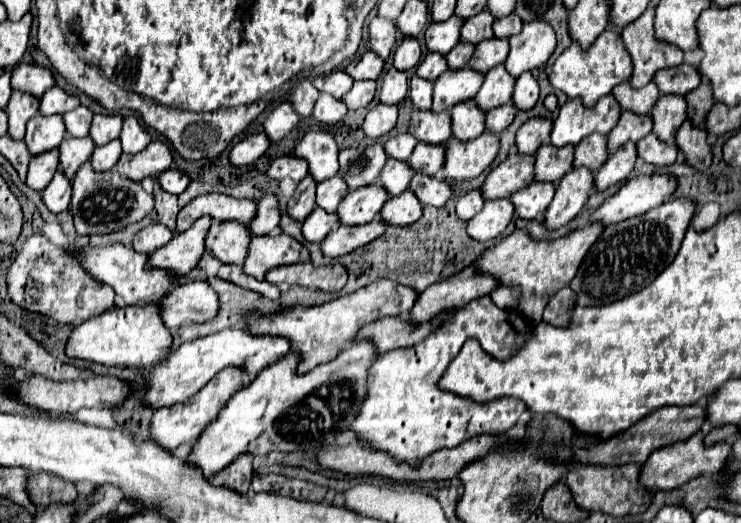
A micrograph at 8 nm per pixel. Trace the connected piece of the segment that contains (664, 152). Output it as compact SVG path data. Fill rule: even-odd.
M654 132L644 136L636 144L636 148L638 148L640 158L644 158L646 162L656 164L656 166L670 166L670 164L674 164L676 156L678 156L678 146L658 140L658 136L654 136Z

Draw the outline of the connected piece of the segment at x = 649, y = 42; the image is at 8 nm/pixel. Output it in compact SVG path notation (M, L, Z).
M650 4L638 20L630 22L622 30L624 46L630 52L632 62L634 62L634 74L630 80L634 88L646 86L656 74L656 70L674 68L682 64L682 50L674 44L668 44L656 38L654 10L656 6Z

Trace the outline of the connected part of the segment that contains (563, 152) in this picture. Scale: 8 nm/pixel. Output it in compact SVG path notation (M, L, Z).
M544 144L536 152L536 172L534 180L540 182L558 182L566 172L572 170L574 146L566 144L562 148L554 148L552 144Z

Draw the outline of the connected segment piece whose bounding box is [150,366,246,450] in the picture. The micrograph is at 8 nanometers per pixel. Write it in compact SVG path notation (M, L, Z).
M228 366L228 368L220 370L218 376L214 376L214 380L210 380L210 384L206 384L190 400L158 408L156 414L152 416L152 428L150 428L152 438L170 450L176 450L176 446L180 446L180 444L194 444L198 440L198 436L204 432L204 428L216 420L216 416L226 406L230 396L240 390L244 374L246 374L246 370L242 366Z

